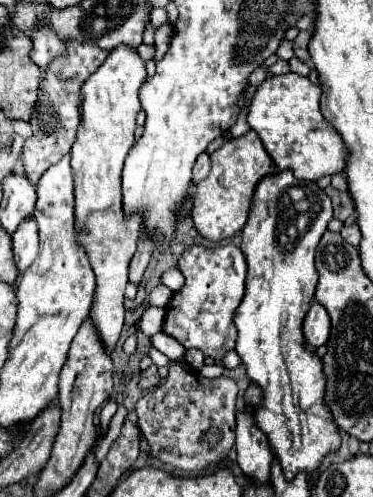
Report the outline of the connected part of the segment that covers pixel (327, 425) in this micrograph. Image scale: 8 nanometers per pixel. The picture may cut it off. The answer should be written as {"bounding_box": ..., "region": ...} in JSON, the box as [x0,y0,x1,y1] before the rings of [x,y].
{"bounding_box":[235,170,341,478],"region":[[[281,170],[281,172],[275,172],[275,174],[269,174],[265,176],[257,190],[255,190],[255,196],[253,196],[253,204],[251,204],[251,214],[249,214],[249,220],[245,224],[245,228],[241,230],[241,250],[247,258],[247,284],[245,284],[245,300],[241,302],[241,306],[237,308],[235,312],[235,326],[239,330],[239,338],[237,338],[237,354],[241,356],[245,368],[247,368],[247,378],[255,384],[259,384],[265,392],[263,396],[263,406],[261,408],[255,408],[255,422],[257,426],[267,434],[269,438],[269,444],[271,444],[271,450],[275,452],[275,456],[279,458],[281,462],[281,468],[283,468],[283,474],[285,478],[293,478],[297,472],[315,472],[321,464],[321,460],[329,454],[329,452],[335,452],[341,444],[341,438],[339,438],[339,430],[331,418],[331,412],[329,408],[325,406],[325,400],[323,400],[323,390],[325,390],[325,376],[323,376],[323,370],[321,370],[321,360],[303,348],[305,340],[303,340],[303,332],[301,332],[301,324],[303,324],[303,318],[313,302],[313,296],[315,296],[315,286],[317,286],[317,270],[315,270],[315,248],[317,248],[317,242],[321,240],[321,236],[325,234],[327,230],[327,224],[331,222],[333,218],[333,206],[331,206],[331,198],[313,182],[313,180],[297,180],[293,176],[293,172],[289,170]]]}

